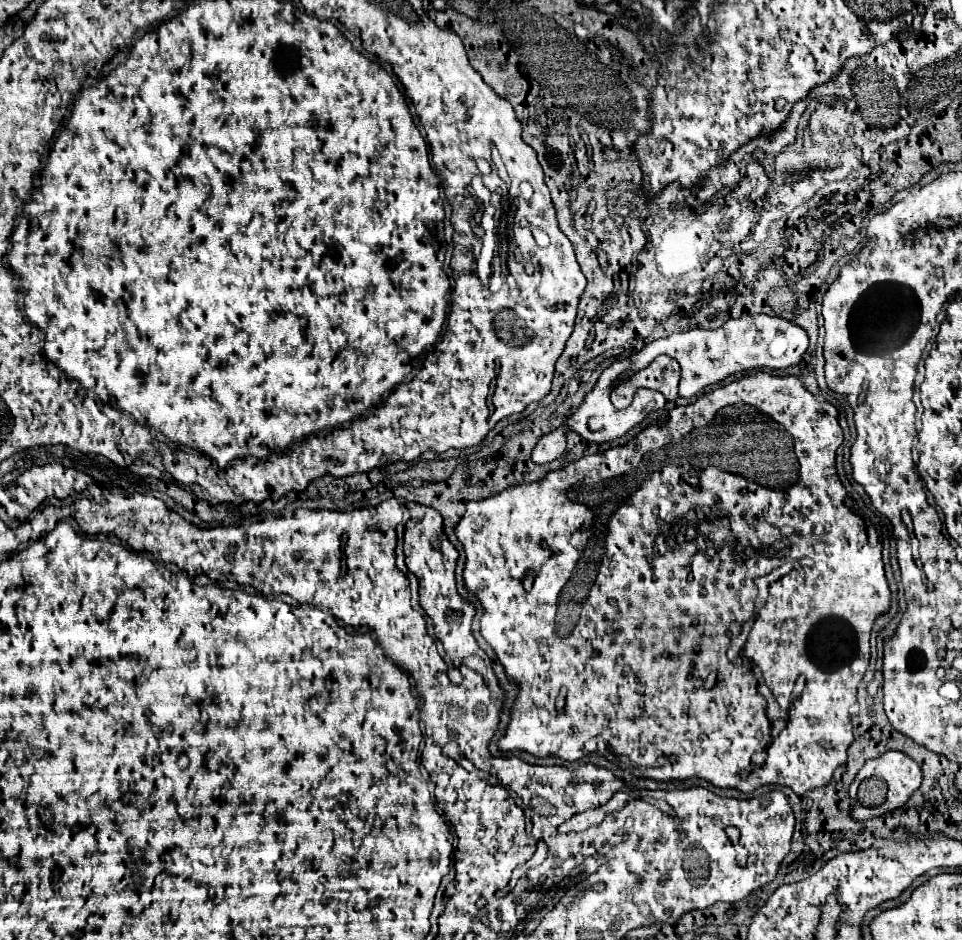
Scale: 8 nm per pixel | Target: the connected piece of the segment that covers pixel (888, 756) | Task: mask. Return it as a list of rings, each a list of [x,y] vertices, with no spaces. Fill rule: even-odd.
[[[888,751],[876,759],[868,759],[848,789],[848,797],[852,803],[850,817],[854,821],[868,821],[874,817],[884,819],[890,811],[902,807],[910,799],[910,795],[920,787],[920,781],[920,765],[902,751]]]

